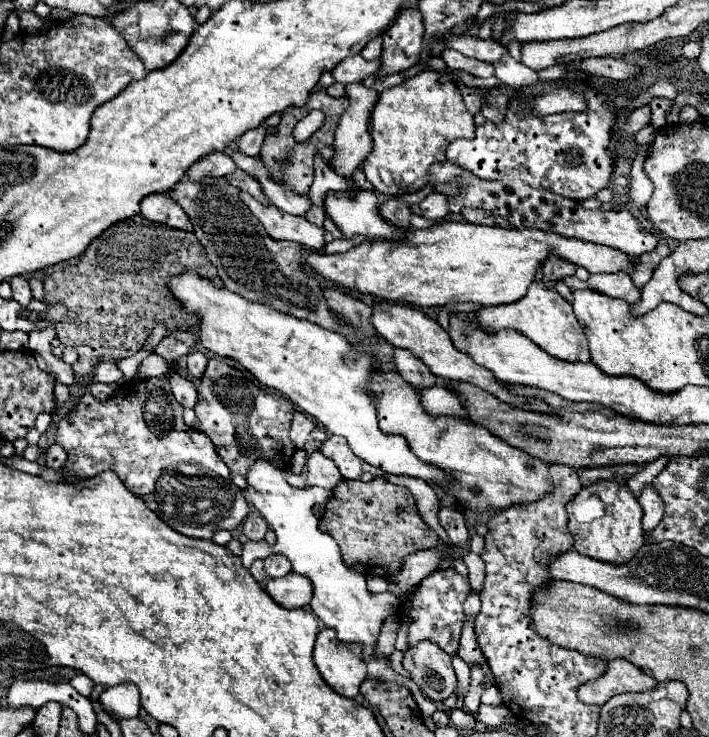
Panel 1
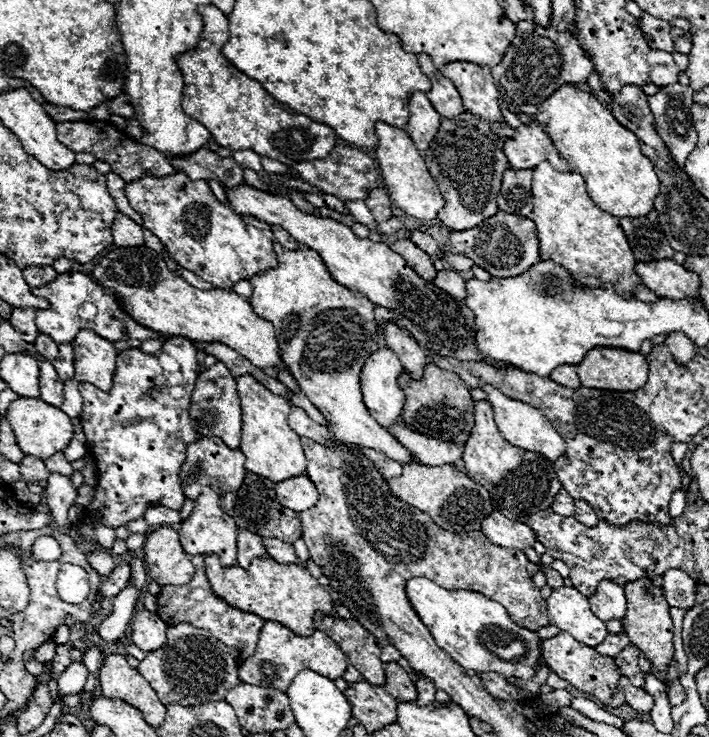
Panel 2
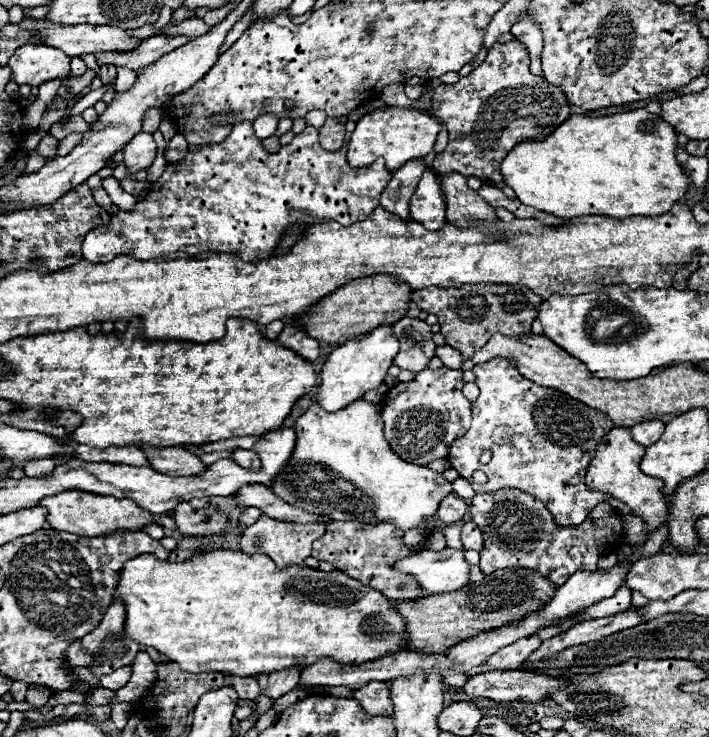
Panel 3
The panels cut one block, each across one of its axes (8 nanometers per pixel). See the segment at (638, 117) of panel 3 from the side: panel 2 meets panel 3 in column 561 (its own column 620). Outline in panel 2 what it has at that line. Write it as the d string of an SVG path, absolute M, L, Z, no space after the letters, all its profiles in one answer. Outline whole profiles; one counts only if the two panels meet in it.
M572 84L558 88L552 96L538 104L534 120L550 136L560 156L570 164L572 172L584 176L588 196L604 212L620 216L646 216L654 208L654 196L660 190L660 180L652 162L640 152L636 136L600 104L592 94L574 88Z

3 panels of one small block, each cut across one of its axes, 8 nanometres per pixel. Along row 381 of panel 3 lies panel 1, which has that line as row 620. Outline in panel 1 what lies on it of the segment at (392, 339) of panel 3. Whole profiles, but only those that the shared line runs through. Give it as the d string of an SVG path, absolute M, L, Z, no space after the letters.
M256 458L256 462L248 468L246 474L248 488L244 490L246 500L262 514L262 518L272 526L272 530L278 536L278 542L270 546L266 541L248 541L243 545L242 563L249 569L256 559L265 559L268 554L282 554L292 562L292 570L296 574L308 576L314 586L314 596L310 602L312 612L328 626L336 630L336 636L340 642L352 642L362 646L362 660L368 668L368 676L374 680L392 680L396 684L404 684L410 692L412 698L416 700L422 716L432 716L438 708L432 700L428 700L422 690L410 680L408 676L398 674L392 666L388 656L380 658L376 656L376 644L380 636L382 622L396 614L398 608L398 598L390 592L380 592L372 594L366 588L366 578L358 574L356 570L346 568L340 556L340 548L334 542L330 534L318 532L318 518L312 512L312 506L316 504L326 504L332 490L324 488L310 488L310 490L298 490L286 482L286 470L280 466L274 466L268 458Z

